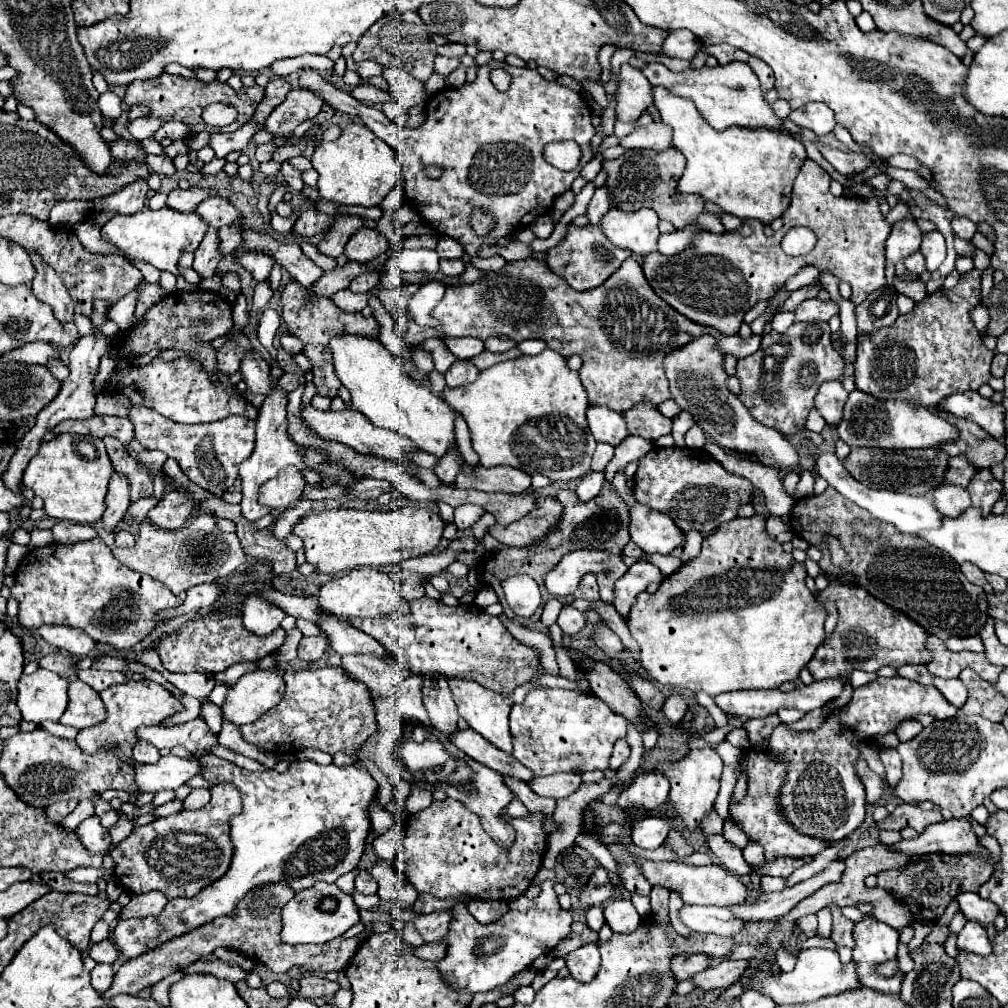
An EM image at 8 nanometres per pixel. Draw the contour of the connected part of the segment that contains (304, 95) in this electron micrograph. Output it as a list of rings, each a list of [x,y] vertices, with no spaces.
[[[293,88],[287,98],[271,112],[265,122],[265,130],[275,136],[289,136],[303,120],[315,118],[321,112],[323,100],[305,88]]]

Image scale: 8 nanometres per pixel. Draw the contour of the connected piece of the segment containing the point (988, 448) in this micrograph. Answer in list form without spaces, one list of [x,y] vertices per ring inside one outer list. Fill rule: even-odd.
[[[937,412],[937,414],[949,418],[955,426],[959,426],[961,432],[957,440],[941,444],[941,450],[945,450],[949,456],[965,456],[967,462],[977,470],[993,468],[995,464],[1001,464],[1005,460],[1003,442],[989,436],[981,426],[969,420],[959,420],[945,412]]]

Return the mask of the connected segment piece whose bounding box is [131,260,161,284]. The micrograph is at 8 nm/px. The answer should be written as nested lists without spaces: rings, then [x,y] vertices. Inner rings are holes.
[[[131,260],[131,264],[135,264],[135,266],[143,272],[143,276],[145,276],[145,280],[147,280],[147,282],[151,282],[151,284],[159,282],[159,274],[161,274],[161,272],[159,272],[155,266],[149,266],[147,262],[141,262],[141,260],[139,260],[139,262]]]

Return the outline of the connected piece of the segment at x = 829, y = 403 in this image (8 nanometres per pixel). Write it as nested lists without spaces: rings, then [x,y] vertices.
[[[839,380],[825,382],[817,396],[815,396],[815,408],[823,416],[827,426],[839,426],[843,420],[843,406],[847,400],[847,390]]]

